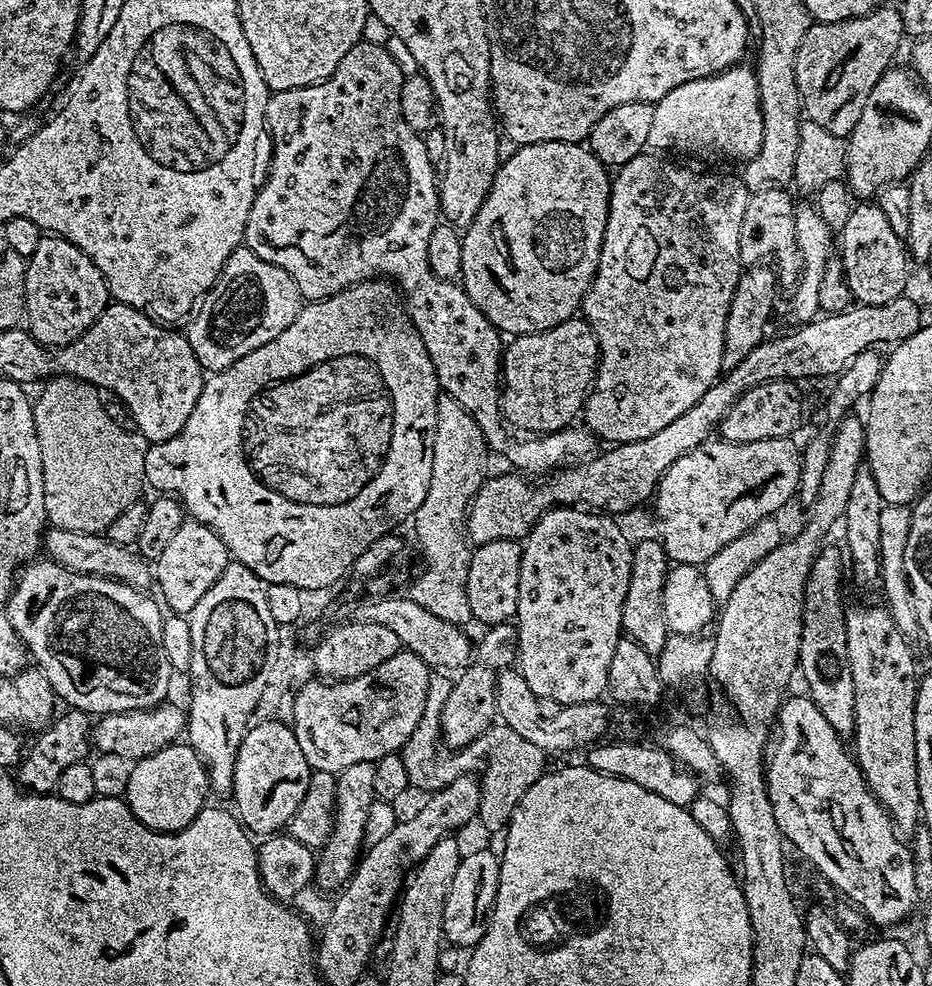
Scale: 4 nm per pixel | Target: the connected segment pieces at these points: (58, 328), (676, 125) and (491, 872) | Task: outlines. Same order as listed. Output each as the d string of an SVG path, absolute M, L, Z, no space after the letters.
M55 234L41 235L38 250L27 257L24 270L24 310L31 339L33 336L38 343L51 346L69 344L104 313L109 303L108 287L98 266L74 242Z
M741 62L718 75L683 83L658 100L653 105L648 148L658 152L712 152L736 158L739 162L752 159L761 146L762 120L756 72L749 63L746 64Z
M472 852L461 859L458 874L454 874L454 883L450 885L450 894L446 894L444 903L443 939L460 948L471 950L484 937L484 929L496 901L496 891L500 881L500 862L497 853Z

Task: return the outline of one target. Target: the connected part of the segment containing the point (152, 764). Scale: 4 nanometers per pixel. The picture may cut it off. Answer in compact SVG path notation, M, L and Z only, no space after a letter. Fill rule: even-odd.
M177 742L133 763L124 801L148 829L180 832L205 807L209 792L208 773L197 752L186 742Z

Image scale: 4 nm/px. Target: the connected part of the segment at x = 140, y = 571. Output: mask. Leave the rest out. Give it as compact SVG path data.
M49 527L42 537L42 548L47 559L71 572L81 572L87 576L104 576L108 580L120 580L141 590L153 583L154 576L150 571L149 561L141 558L139 552L128 546L121 546L109 540L104 534L89 534Z

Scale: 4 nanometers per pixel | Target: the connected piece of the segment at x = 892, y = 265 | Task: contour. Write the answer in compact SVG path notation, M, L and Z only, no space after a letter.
M860 202L853 207L846 219L845 228L838 234L838 255L844 264L844 274L848 281L851 295L861 304L889 304L905 295L908 284L908 264L910 257L906 251L905 241L894 234L893 227L886 220L882 210L875 203Z

